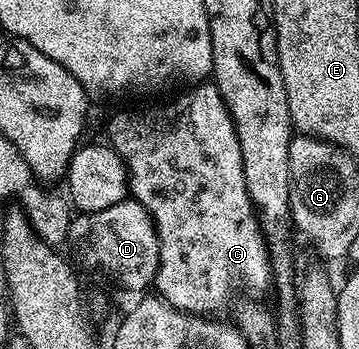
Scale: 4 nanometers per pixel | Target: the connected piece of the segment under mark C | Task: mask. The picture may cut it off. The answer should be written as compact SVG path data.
M213 83L187 89L183 97L167 105L116 114L110 121L108 143L126 164L129 196L146 208L158 233L159 269L152 284L157 296L183 313L218 315L226 305L230 285L243 285L250 295L262 295L271 288L270 251L245 187L237 131L220 91Z

